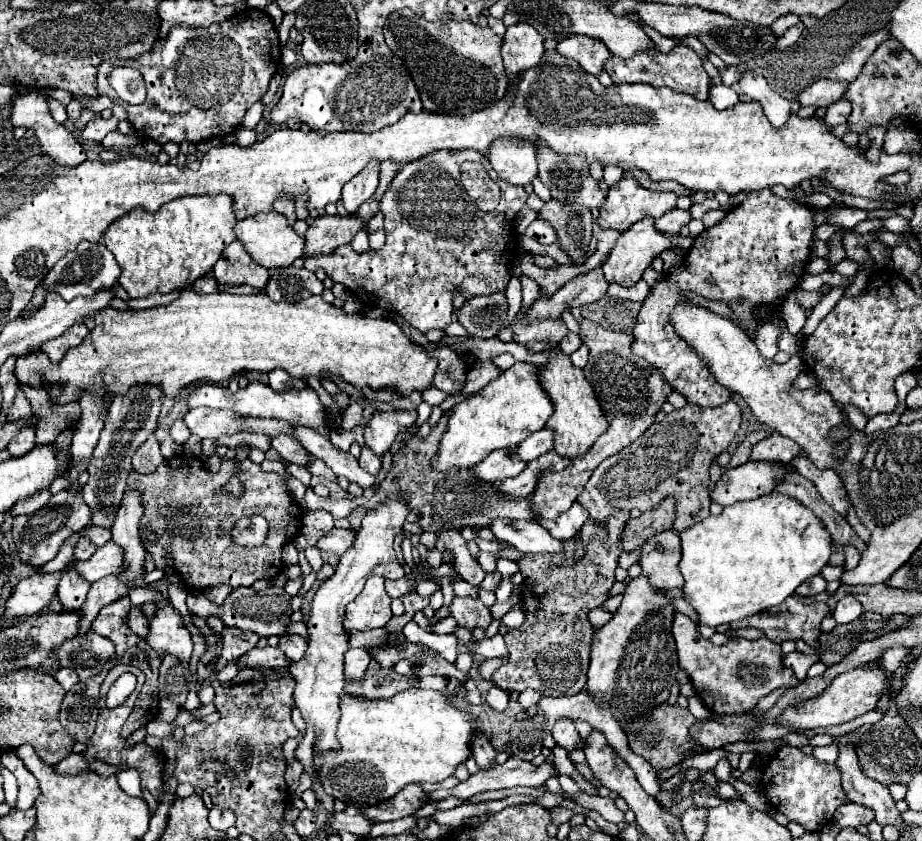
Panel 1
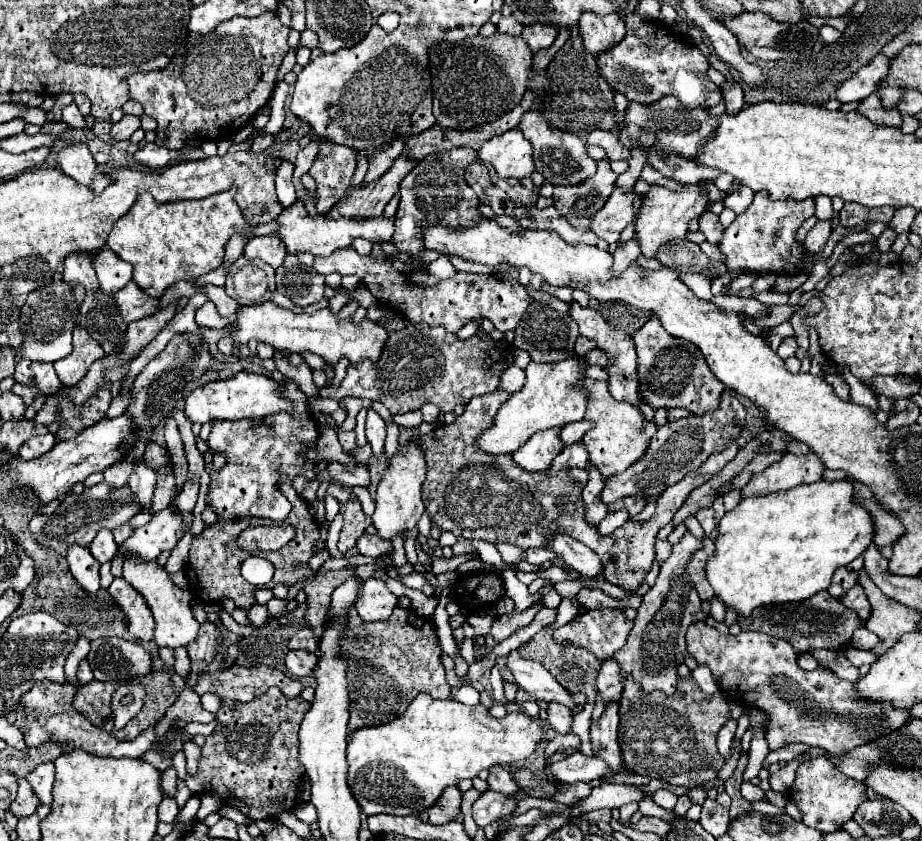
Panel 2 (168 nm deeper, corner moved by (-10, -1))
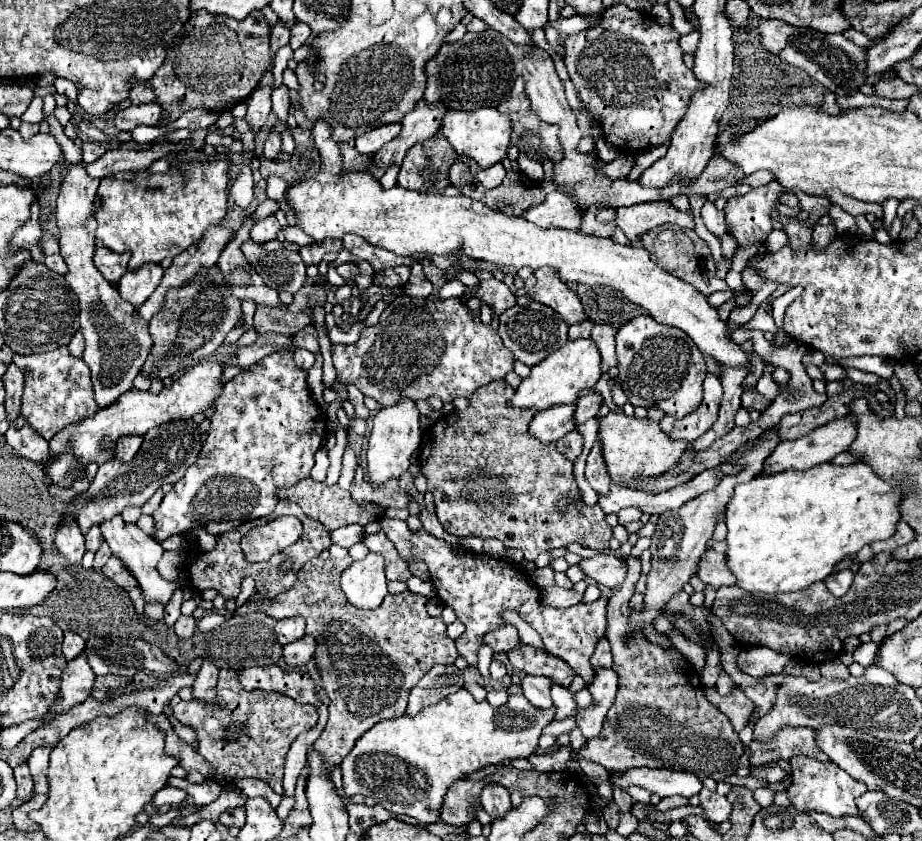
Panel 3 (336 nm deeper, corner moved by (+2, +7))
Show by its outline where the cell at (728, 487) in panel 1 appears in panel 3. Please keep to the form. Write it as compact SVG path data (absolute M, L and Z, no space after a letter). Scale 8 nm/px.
M842 417L842 419L836 419L828 425L814 429L810 435L800 437L796 441L780 441L778 447L772 451L772 455L764 461L764 471L760 475L774 475L774 473L780 473L786 469L804 471L804 469L816 467L818 463L826 463L826 461L834 459L838 453L846 451L854 437L856 437L856 423L850 417Z

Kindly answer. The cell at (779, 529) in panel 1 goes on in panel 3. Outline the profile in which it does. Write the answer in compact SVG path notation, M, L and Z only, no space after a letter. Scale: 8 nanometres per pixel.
M822 463L806 471L782 471L736 485L736 493L726 505L726 565L736 577L736 585L746 591L768 595L802 591L816 581L824 581L844 557L854 555L872 541L888 539L900 519L900 495L902 489L896 491L866 463L846 467Z

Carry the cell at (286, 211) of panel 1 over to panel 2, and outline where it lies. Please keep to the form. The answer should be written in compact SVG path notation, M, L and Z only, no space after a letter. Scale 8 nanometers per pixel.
M282 161L280 167L276 169L276 195L284 207L296 201L296 189L292 185L292 169L294 165L290 161Z

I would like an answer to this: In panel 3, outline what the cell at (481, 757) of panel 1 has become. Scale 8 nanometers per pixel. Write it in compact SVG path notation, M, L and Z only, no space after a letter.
M486 785L486 789L482 789L480 801L482 801L482 809L492 819L500 819L512 809L510 793L506 793L506 789L502 789L502 785Z

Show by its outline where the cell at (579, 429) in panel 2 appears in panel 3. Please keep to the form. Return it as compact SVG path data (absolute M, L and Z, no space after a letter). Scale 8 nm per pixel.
M586 395L586 397L580 397L580 399L576 401L576 413L574 413L576 425L588 421L590 417L596 417L600 405L602 405L602 397L600 397L600 395Z

